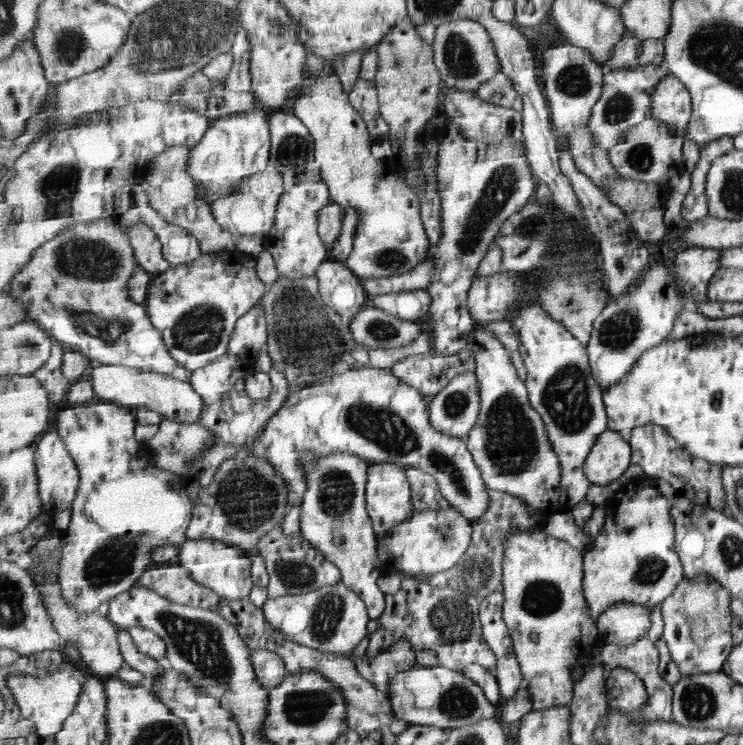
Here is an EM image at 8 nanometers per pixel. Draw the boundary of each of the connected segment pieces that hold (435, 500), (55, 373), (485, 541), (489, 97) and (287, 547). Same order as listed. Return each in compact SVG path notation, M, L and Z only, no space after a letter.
M415 467L406 468L411 483L412 502L417 511L439 510L450 507L441 493L435 476Z
M56 342L49 360L33 374L43 383L43 387L49 391L51 406L52 404L56 404L56 406L66 404L71 386L69 386L69 379L63 373L63 356L70 349L64 343Z
M491 492L491 506L487 513L475 522L472 541L467 548L467 552L456 564L447 572L432 575L429 580L433 587L444 586L459 589L460 591L471 593L478 599L483 600L490 594L504 590L503 584L503 561L505 561L505 537L511 535L513 531L541 531L546 527L548 517L540 514L539 508L533 508L525 504L521 498L515 498L509 492Z
M503 70L499 71L493 79L479 87L479 97L499 106L511 107L522 112L524 110L523 97L514 87L512 78Z
M281 524L275 526L275 529L257 543L257 552L265 558L270 574L267 598L307 594L326 586L335 586L343 580L339 567L327 559L321 550L313 547L303 537L303 533L287 535Z

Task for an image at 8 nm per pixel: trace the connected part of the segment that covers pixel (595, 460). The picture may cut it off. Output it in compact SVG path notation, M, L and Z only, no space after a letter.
M607 429L585 462L587 478L597 485L619 480L632 464L632 447L626 434Z

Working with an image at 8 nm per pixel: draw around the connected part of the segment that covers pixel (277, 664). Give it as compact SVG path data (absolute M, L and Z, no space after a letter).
M255 650L251 654L251 659L258 682L267 690L280 686L288 674L283 658L275 652Z

